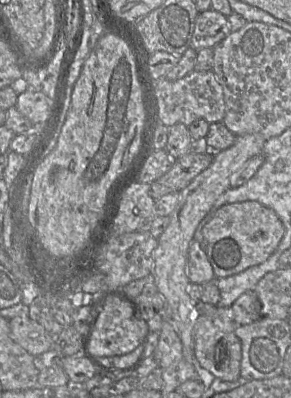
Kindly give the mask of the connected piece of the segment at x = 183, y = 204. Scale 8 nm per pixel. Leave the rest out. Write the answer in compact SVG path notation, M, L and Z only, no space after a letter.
M246 134L236 136L233 145L229 148L213 152L211 164L178 193L177 205L168 216L169 224L156 240L151 274L154 276L157 291L164 297L163 321L173 326L182 343L184 359L196 368L201 367L195 361L194 355L193 330L197 309L187 294L187 286L190 283L185 274L188 248L200 221L209 213L217 198L230 188L231 176L252 157L261 154L265 142L265 138L259 134Z

